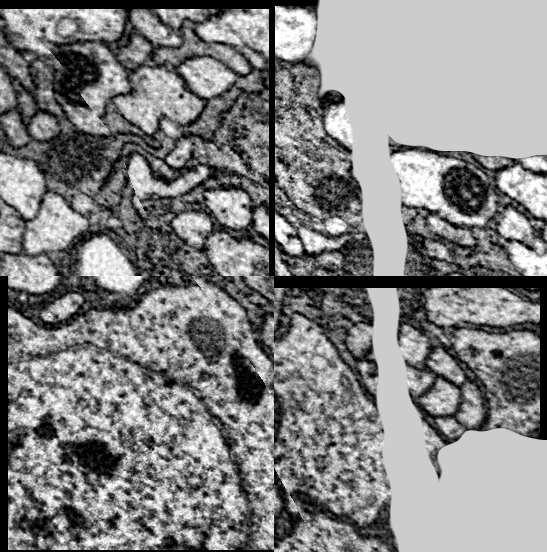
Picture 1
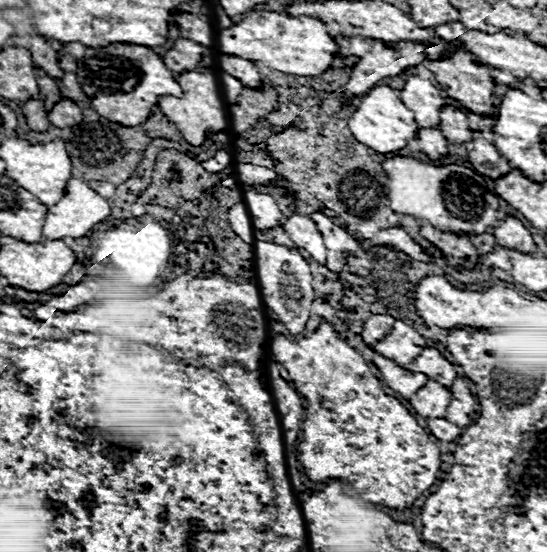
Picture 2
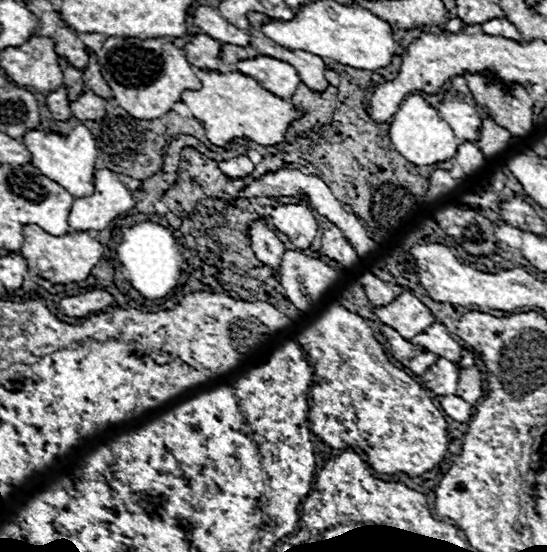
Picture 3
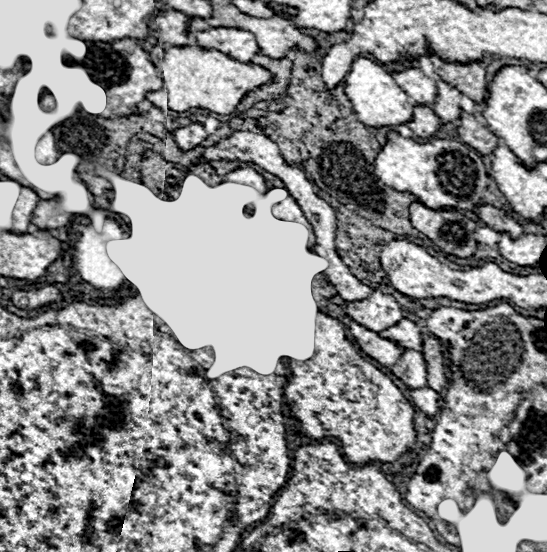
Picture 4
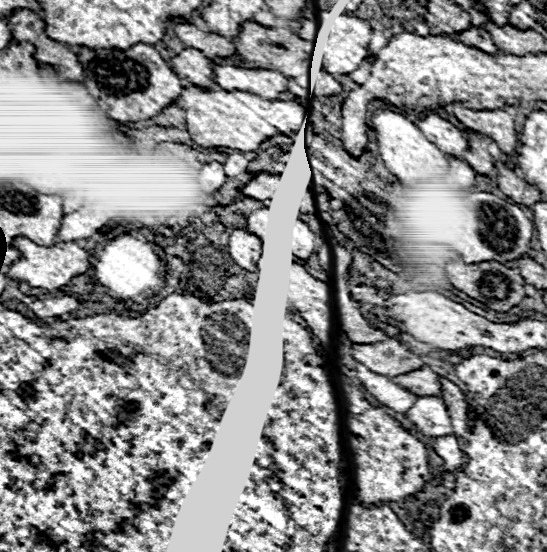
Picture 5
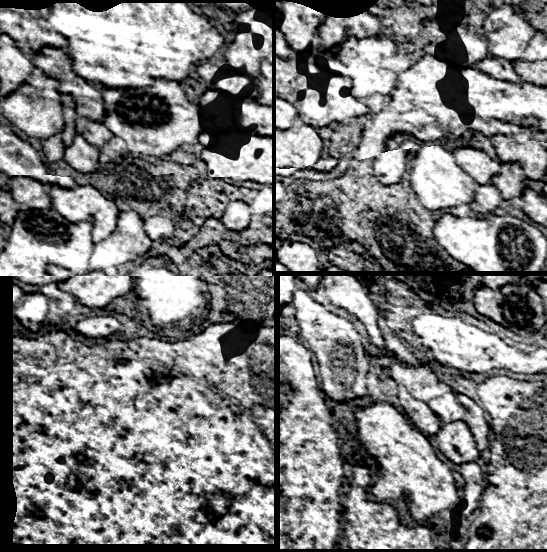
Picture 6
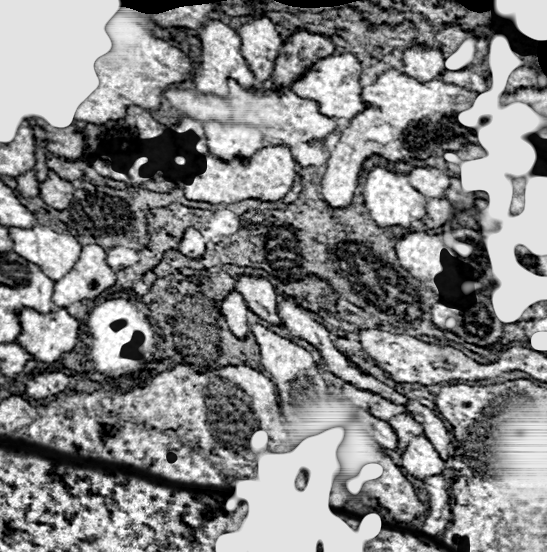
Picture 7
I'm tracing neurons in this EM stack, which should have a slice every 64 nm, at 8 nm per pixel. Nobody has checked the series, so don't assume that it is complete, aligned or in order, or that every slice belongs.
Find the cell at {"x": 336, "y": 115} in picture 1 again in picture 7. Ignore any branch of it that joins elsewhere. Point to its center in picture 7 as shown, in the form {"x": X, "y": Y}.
{"x": 392, "y": 200}

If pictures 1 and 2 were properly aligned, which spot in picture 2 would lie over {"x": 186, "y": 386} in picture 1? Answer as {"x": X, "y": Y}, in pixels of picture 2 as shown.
{"x": 204, "y": 369}

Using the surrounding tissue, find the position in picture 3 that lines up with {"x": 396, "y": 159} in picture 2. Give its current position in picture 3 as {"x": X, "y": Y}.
{"x": 429, "y": 169}

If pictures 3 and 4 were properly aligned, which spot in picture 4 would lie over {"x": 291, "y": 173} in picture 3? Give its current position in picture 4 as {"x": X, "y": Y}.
{"x": 241, "y": 132}

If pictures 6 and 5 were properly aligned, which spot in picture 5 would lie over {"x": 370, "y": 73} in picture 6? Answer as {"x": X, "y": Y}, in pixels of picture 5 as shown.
{"x": 350, "y": 51}

